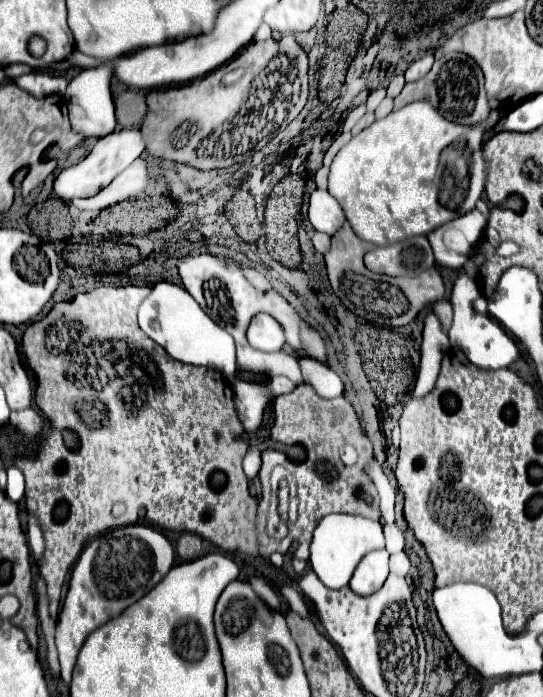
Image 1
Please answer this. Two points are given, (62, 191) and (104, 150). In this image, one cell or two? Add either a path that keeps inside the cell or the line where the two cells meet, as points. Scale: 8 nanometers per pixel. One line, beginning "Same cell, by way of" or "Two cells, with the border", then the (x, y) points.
Same cell, by way of (83, 170)

